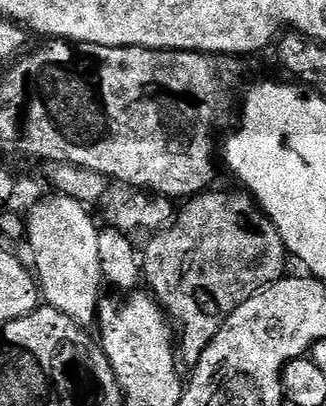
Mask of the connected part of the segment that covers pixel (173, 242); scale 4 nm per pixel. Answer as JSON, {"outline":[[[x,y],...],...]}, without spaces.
{"outline":[[[205,190],[198,196],[185,199],[182,204],[184,209],[175,213],[172,223],[155,233],[149,239],[152,241],[142,248],[143,283],[167,312],[169,321],[174,322],[174,332],[178,337],[178,356],[188,366],[195,366],[202,358],[214,334],[222,330],[226,318],[230,318],[230,314],[234,314],[234,310],[238,310],[242,302],[254,298],[254,294],[258,294],[266,286],[284,279],[284,267],[289,260],[282,234],[278,234],[272,219],[260,209],[247,191],[216,191]]]}

